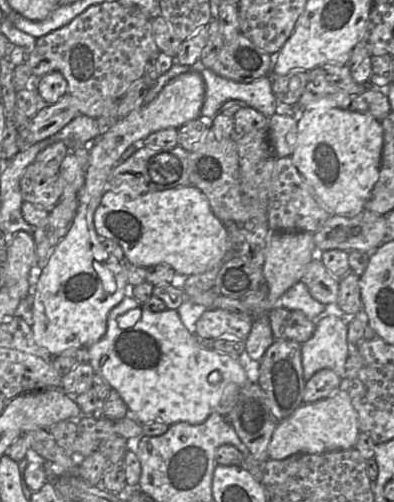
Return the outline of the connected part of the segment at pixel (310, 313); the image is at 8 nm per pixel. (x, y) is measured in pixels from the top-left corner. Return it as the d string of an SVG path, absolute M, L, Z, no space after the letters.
M302 280L289 288L276 301L275 308L276 307L283 307L293 311L301 311L311 320L315 320L315 318L317 318L326 309L326 305L312 297L307 285Z

